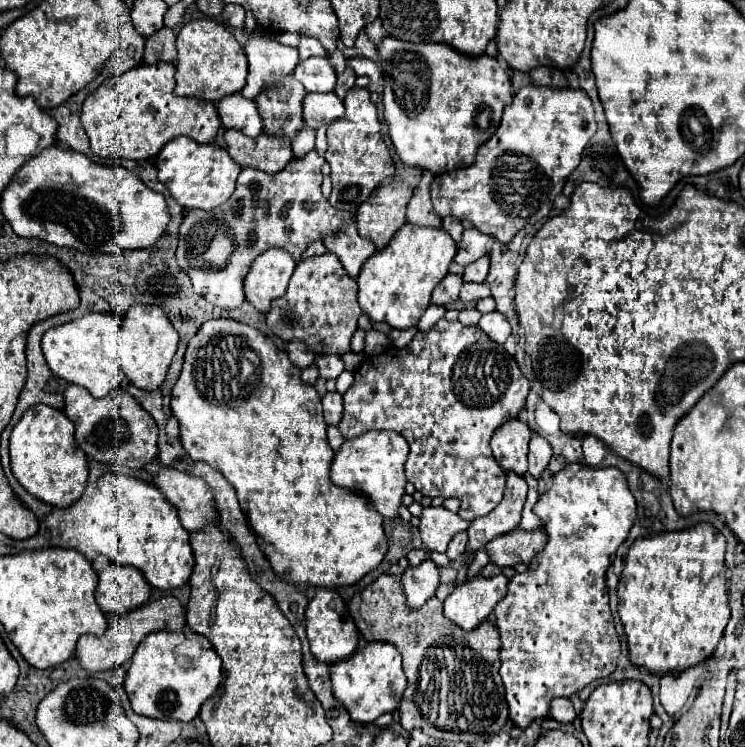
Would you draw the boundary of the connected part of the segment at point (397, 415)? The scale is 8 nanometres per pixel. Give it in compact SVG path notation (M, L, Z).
M441 319L433 325L431 331L417 331L415 339L405 347L405 349L395 349L395 351L389 351L389 353L383 353L379 357L373 357L371 359L371 369L357 369L355 371L355 383L347 389L347 393L343 395L343 405L345 405L345 411L343 411L343 419L339 423L339 431L345 439L353 439L357 435L363 435L367 431L373 431L373 429L391 429L391 431L397 431L399 435L403 435L409 443L409 459L405 463L405 473L407 473L407 479L415 485L415 489L419 493L423 493L425 497L455 497L459 499L461 507L459 507L459 515L463 519L469 521L469 517L477 519L477 517L483 517L487 515L489 511L495 509L495 505L501 501L503 497L503 491L505 491L505 471L501 469L501 465L497 465L497 459L493 457L491 453L491 447L489 447L489 439L493 435L493 431L507 419L513 419L519 415L519 411L525 407L525 399L527 399L527 393L529 393L529 381L527 377L521 373L517 361L503 349L503 345L499 345L497 341L489 339L487 333L483 333L479 327L465 327L461 325L459 321L447 321L447 319Z

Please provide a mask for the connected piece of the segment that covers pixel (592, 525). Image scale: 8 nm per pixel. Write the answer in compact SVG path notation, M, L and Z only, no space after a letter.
M571 463L553 475L553 485L541 493L533 513L541 519L549 541L545 549L529 563L529 571L519 573L509 581L507 595L493 611L503 643L499 673L505 685L509 719L521 729L529 727L535 719L545 719L553 699L571 697L593 679L607 677L615 671L621 643L609 611L605 571L617 547L627 539L637 515L637 505L625 475L617 467Z

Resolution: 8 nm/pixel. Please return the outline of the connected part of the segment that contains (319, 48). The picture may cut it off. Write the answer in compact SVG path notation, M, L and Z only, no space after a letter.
M303 37L301 43L299 43L299 57L305 61L309 57L327 57L327 53L325 53L323 45L317 39Z

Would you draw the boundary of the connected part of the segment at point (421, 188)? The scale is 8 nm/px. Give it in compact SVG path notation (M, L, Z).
M423 171L419 185L413 189L413 197L407 205L407 221L413 225L423 227L441 227L441 219L435 215L431 197L429 197L429 185L433 181L433 175Z

